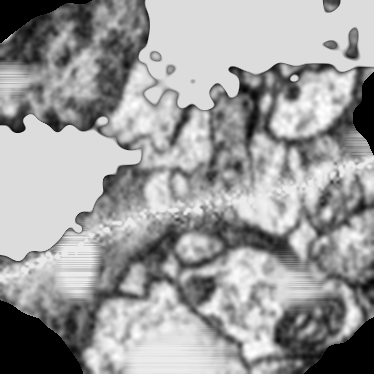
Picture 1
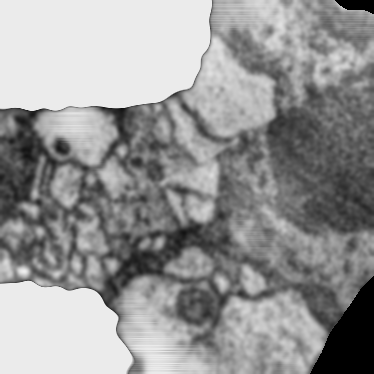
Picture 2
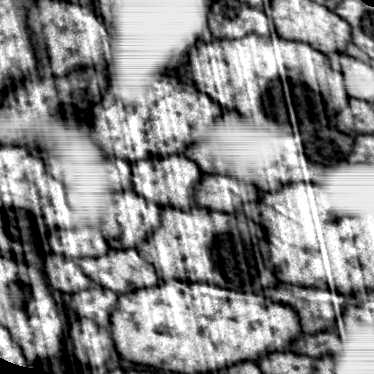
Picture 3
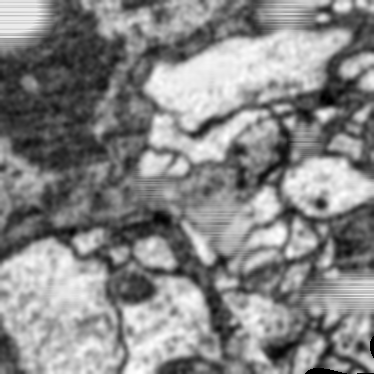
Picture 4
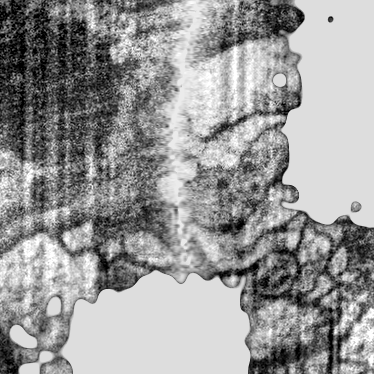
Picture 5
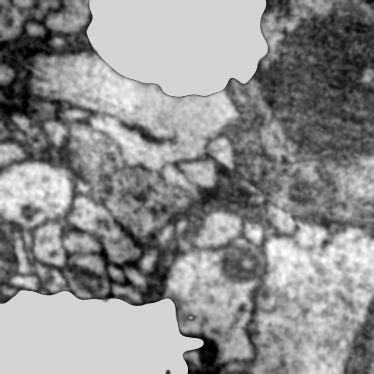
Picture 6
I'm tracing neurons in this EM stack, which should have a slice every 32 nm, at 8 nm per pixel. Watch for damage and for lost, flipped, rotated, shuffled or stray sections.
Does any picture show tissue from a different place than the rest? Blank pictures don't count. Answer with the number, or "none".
3

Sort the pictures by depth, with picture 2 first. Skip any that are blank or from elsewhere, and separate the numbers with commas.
2, 6, 4, 5, 1

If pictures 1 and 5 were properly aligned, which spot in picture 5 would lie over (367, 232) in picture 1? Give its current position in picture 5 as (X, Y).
(293, 319)

